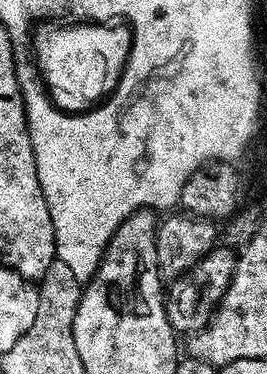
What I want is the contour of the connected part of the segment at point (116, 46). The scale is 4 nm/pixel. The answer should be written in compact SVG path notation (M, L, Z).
M127 24L72 25L66 29L39 26L35 30L37 33L32 43L37 69L41 72L41 80L52 104L70 115L95 108L111 94L124 72L129 51L132 49L132 30Z

